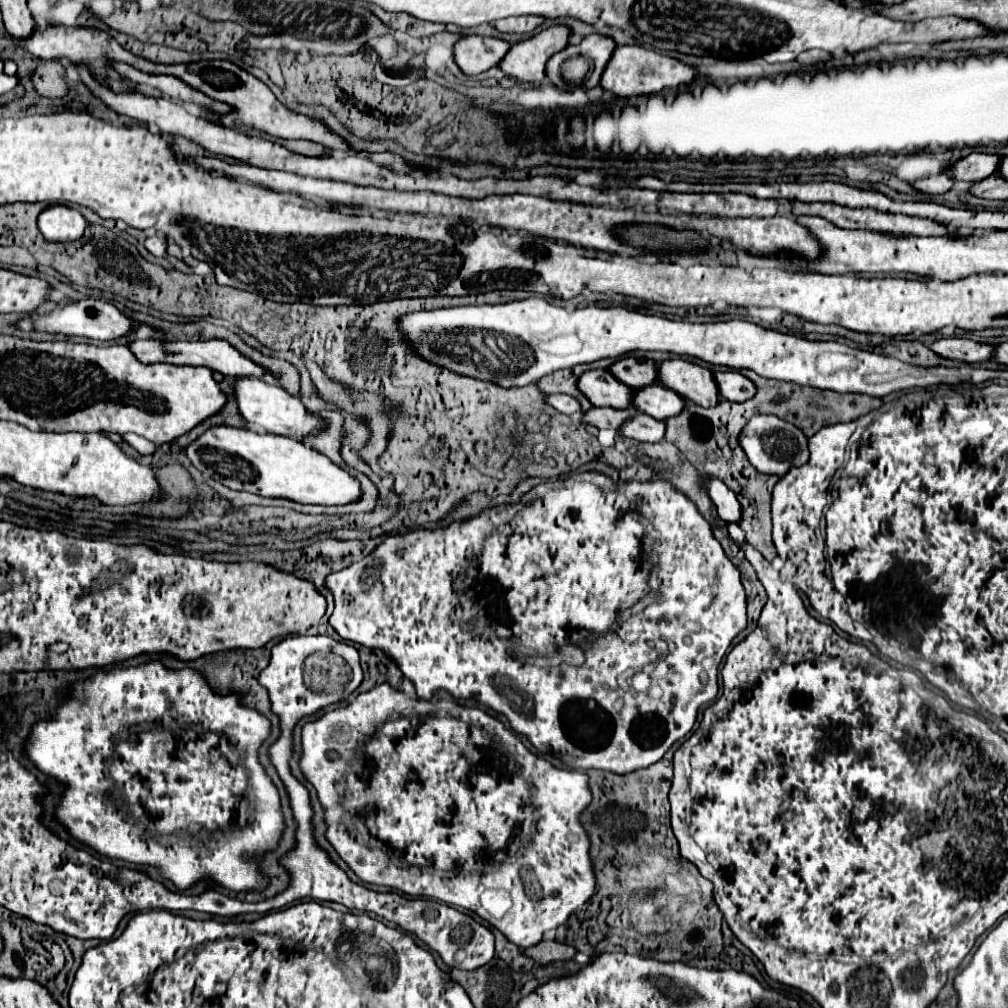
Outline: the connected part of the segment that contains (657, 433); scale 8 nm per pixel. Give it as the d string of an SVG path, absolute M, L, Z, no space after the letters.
M632 413L630 419L626 419L618 431L622 437L634 439L634 441L644 441L644 443L658 443L664 437L664 421L658 419L648 419L648 415L636 415Z

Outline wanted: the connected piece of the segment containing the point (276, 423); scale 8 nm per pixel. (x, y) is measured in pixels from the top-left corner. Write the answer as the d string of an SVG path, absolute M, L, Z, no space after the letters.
M234 379L232 381L236 387L236 403L250 425L256 433L274 433L274 435L284 435L284 437L294 437L294 439L306 439L310 435L318 435L326 429L328 421L322 419L320 415L310 413L304 403L298 397L292 397L282 385L262 379Z

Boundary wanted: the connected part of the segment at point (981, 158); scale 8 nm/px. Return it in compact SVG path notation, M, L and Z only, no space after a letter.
M970 153L968 157L962 157L960 161L952 163L948 167L948 171L952 173L952 179L976 183L980 179L986 179L988 175L994 175L996 173L996 163L1000 163L998 155Z

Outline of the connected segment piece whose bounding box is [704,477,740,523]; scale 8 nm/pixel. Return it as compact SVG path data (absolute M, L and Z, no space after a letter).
M708 477L708 481L704 481L706 493L710 497L710 501L718 507L718 515L728 521L728 523L738 523L740 521L740 503L736 499L736 495L716 477Z

